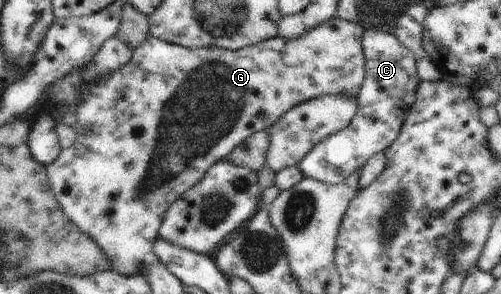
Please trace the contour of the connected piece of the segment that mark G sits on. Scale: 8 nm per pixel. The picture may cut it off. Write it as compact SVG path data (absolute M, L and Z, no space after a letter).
M335 16L335 18L325 21L321 26L313 28L313 30L305 33L305 36L297 38L297 40L285 40L285 38L277 36L236 51L216 46L190 49L179 46L178 44L169 44L164 40L155 38L153 35L149 35L145 39L145 42L142 42L137 47L137 50L134 50L131 60L127 64L124 64L123 68L119 68L117 72L113 72L109 76L99 78L97 82L91 82L89 86L83 86L83 78L81 78L83 68L77 68L71 74L62 76L59 80L55 80L51 86L47 87L47 92L49 92L51 102L57 102L61 106L69 107L75 104L77 125L74 126L74 129L77 132L77 138L75 144L63 149L57 160L46 166L47 178L53 188L55 200L63 208L65 216L73 224L77 224L77 228L81 232L85 232L89 238L93 238L97 246L105 252L105 256L109 256L111 271L115 271L123 276L137 274L135 270L140 265L146 263L152 256L152 250L155 246L154 242L159 237L159 228L169 206L186 190L195 186L211 166L217 161L225 159L237 144L241 144L241 142L247 140L252 134L273 126L281 118L282 114L289 112L291 108L295 108L299 104L313 100L313 98L321 98L321 96L329 95L337 96L337 94L355 98L355 100L359 98L359 90L361 90L363 82L365 82L366 73L362 45L364 31L361 24L341 20L341 18Z

